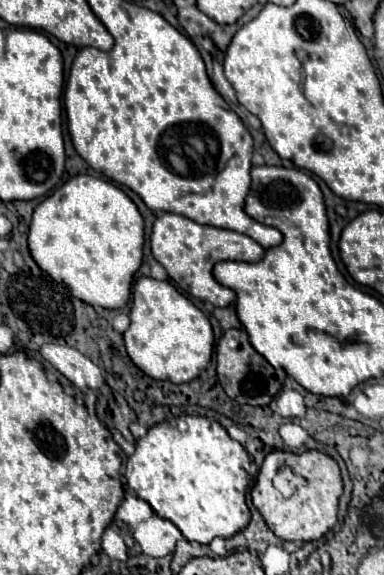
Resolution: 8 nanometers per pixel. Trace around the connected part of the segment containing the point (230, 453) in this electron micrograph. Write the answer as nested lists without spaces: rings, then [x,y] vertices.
[[[202,416],[160,422],[136,442],[136,452],[126,462],[128,486],[146,500],[158,516],[172,520],[188,542],[210,544],[212,538],[230,538],[250,520],[246,506],[250,456],[228,432]]]

